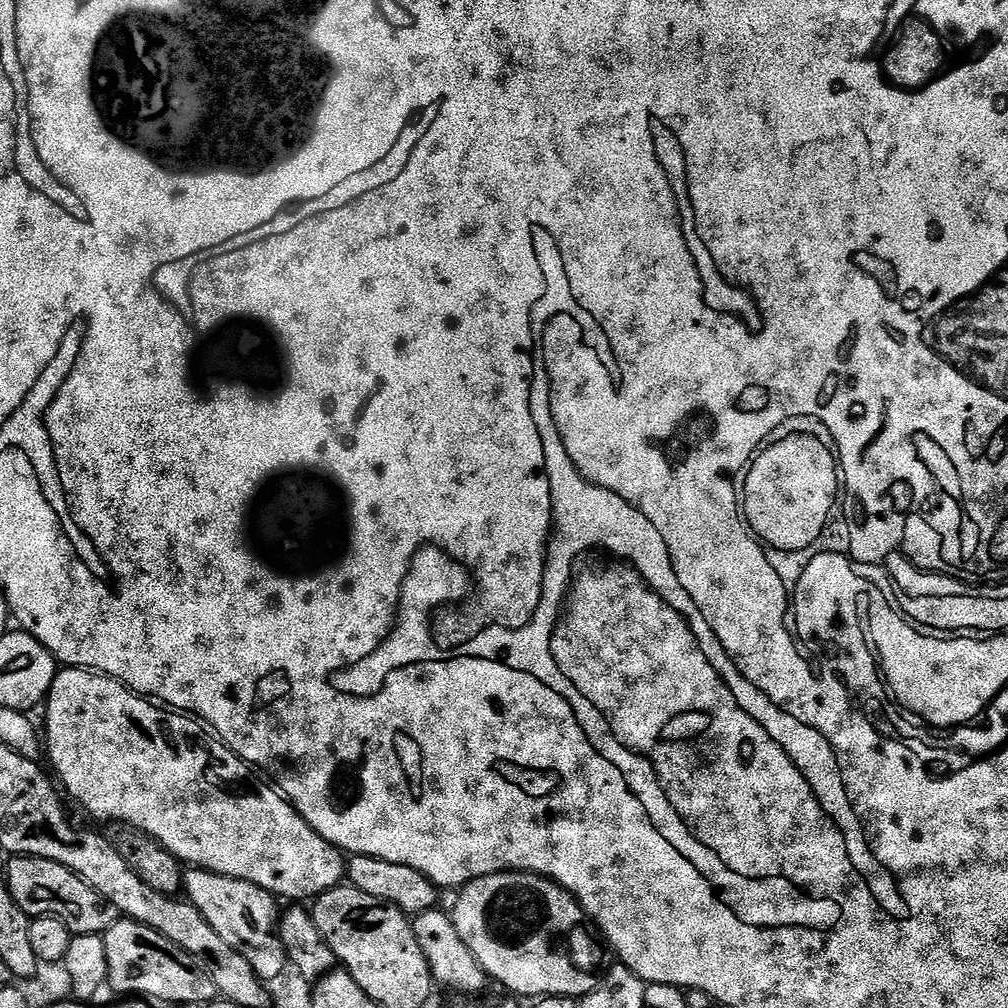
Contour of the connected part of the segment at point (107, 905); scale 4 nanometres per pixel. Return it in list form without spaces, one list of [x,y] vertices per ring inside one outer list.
[[[12,856],[9,861],[6,869],[8,889],[14,902],[28,917],[58,918],[58,922],[65,924],[73,936],[103,936],[121,919],[114,902],[102,898],[94,886],[66,866],[37,856]]]

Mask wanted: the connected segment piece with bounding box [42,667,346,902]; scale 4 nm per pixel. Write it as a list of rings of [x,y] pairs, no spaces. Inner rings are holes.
[[[70,667],[57,671],[52,689],[48,691],[46,707],[43,712],[42,728],[46,733],[46,760],[48,756],[49,762],[52,763],[51,771],[66,796],[66,791],[68,791],[67,799],[69,801],[72,799],[78,807],[84,808],[86,815],[93,816],[96,820],[117,820],[120,826],[131,826],[135,831],[145,832],[151,840],[158,841],[162,847],[168,849],[170,854],[174,854],[177,860],[185,865],[202,868],[205,872],[220,872],[223,876],[233,876],[239,880],[254,882],[254,886],[262,886],[262,890],[272,893],[277,898],[285,896],[286,899],[292,900],[288,902],[308,902],[321,896],[323,892],[341,887],[346,876],[345,853],[335,848],[330,842],[323,840],[320,833],[298,815],[296,809],[271,783],[265,782],[259,775],[254,774],[253,769],[245,764],[240,757],[233,754],[223,740],[206,730],[205,725],[199,719],[183,712],[169,710],[167,707],[133,692],[131,688],[120,683],[119,680],[113,680],[110,676],[89,672],[86,668]]]

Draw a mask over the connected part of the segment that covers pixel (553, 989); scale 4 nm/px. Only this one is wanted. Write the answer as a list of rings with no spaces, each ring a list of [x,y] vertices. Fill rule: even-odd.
[[[507,871],[472,880],[459,889],[458,895],[460,897],[456,900],[456,909],[451,909],[450,915],[462,942],[470,946],[474,958],[489,977],[495,983],[497,980],[502,987],[509,988],[512,991],[509,993],[520,998],[583,998],[596,989],[598,977],[602,972],[600,959],[603,958],[605,949],[594,935],[593,929],[586,923],[580,903],[562,885],[547,880],[545,876],[536,876],[533,872]]]

